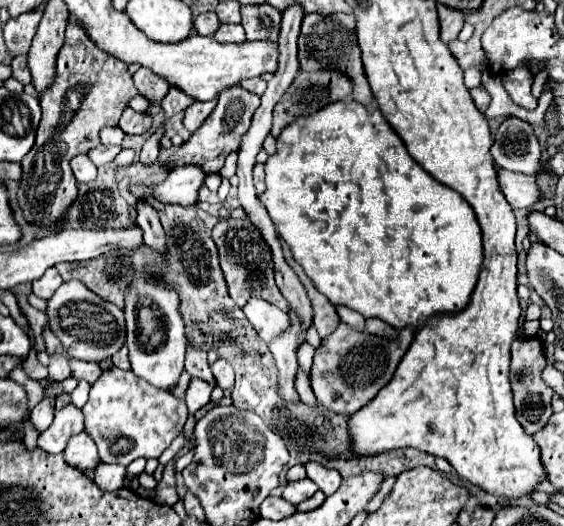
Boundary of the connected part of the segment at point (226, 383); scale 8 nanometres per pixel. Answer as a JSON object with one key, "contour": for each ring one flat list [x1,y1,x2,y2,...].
{"contour":[[219,358,219,360,211,366,211,370,213,370,213,376,215,376,217,384,219,384,223,390,231,390,231,388,233,388,233,384,235,384,235,374,233,374,233,368,231,368,225,360]]}

